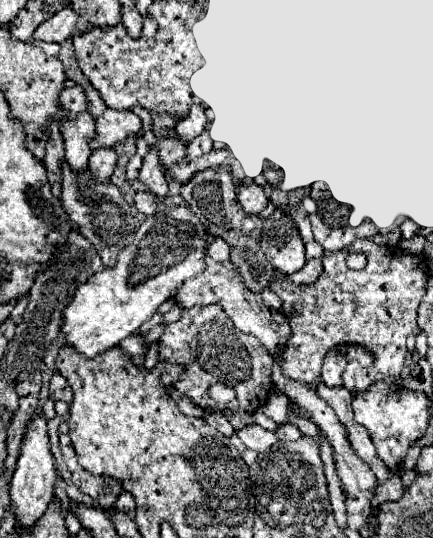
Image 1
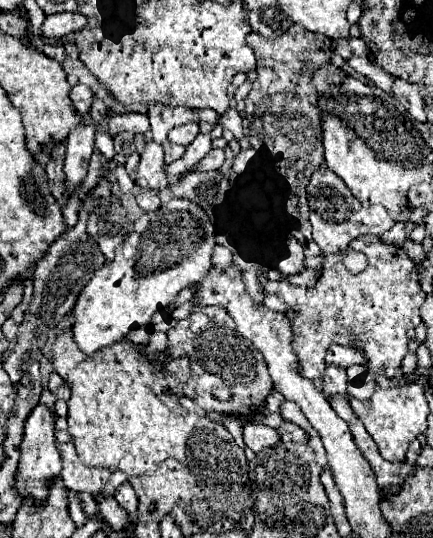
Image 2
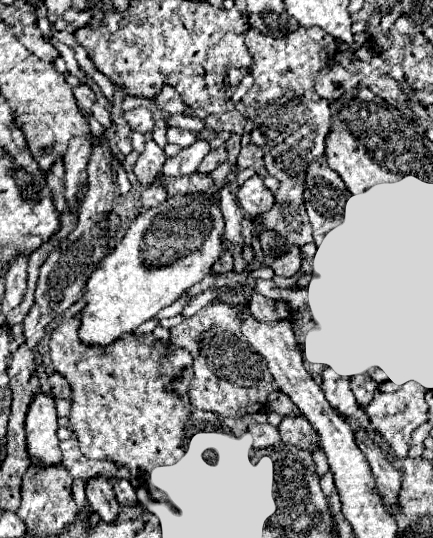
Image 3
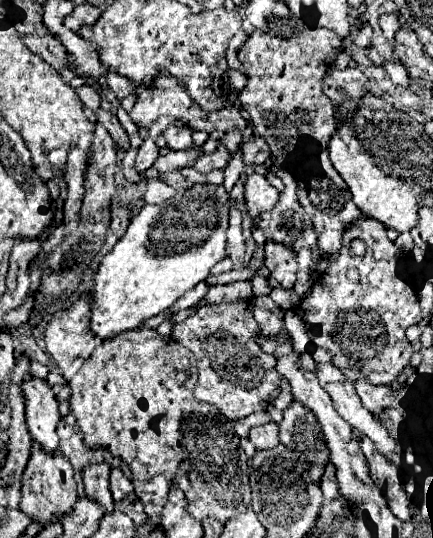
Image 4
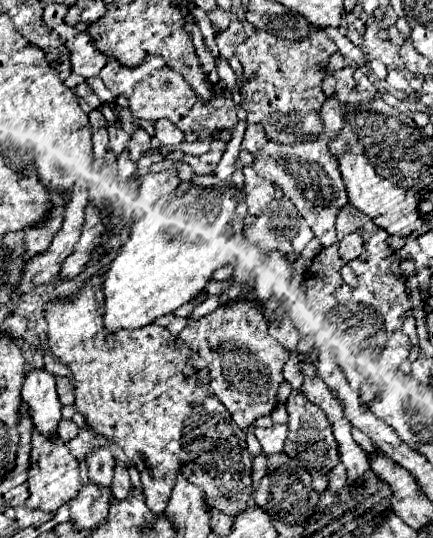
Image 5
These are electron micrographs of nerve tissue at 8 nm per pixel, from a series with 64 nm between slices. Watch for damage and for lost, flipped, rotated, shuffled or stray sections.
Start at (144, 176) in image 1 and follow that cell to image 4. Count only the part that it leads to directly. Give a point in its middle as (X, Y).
(148, 154)

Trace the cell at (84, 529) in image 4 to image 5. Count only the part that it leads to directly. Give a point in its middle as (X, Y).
(90, 512)

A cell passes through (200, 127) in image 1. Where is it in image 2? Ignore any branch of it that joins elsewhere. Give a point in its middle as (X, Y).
(184, 136)

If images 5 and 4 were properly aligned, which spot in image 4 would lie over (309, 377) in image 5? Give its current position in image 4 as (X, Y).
(304, 374)

